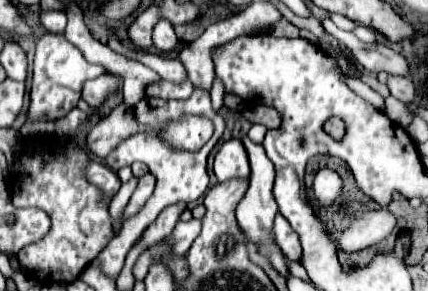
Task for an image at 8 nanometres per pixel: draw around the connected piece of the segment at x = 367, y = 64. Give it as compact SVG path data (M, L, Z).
M331 20L325 22L325 30L339 40L341 48L345 48L361 68L375 74L387 72L391 76L409 76L409 62L405 56L391 50L387 44L365 44L353 32L339 30Z

